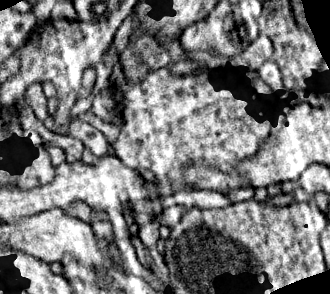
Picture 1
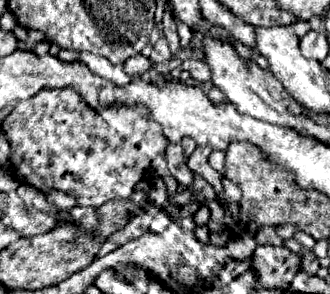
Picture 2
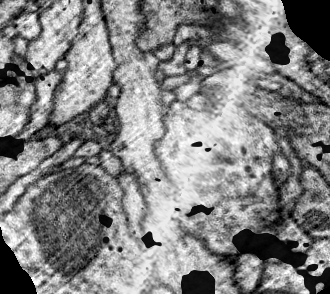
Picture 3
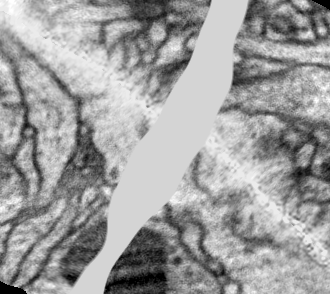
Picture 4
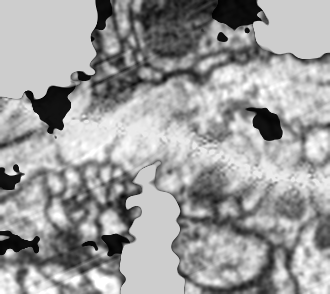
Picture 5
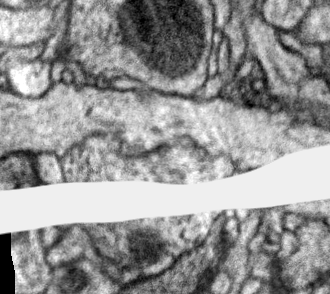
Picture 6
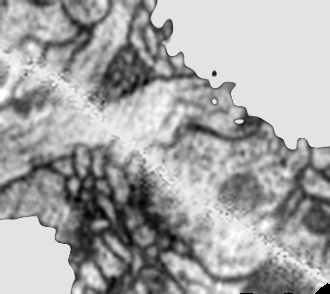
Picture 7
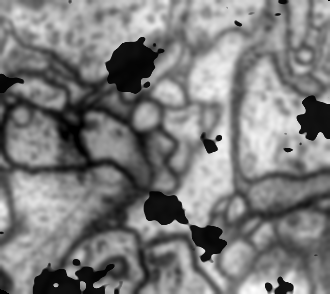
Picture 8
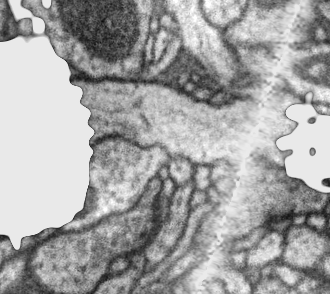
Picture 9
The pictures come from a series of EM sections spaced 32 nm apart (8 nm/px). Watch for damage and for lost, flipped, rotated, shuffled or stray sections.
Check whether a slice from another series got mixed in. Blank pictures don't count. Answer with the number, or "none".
8

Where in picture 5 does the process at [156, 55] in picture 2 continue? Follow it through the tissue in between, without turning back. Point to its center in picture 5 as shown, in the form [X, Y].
[128, 62]

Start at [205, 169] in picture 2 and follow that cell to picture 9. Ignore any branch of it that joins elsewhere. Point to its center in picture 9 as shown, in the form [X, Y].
[223, 171]

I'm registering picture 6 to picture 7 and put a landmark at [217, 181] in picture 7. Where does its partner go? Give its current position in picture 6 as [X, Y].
[165, 227]

